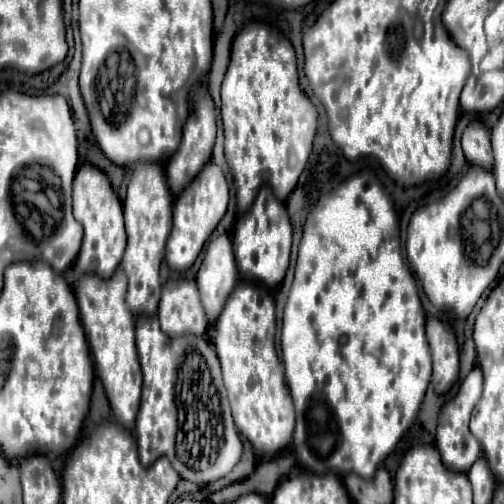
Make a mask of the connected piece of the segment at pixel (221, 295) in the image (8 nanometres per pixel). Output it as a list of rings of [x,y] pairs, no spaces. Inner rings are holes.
[[[220,235],[210,241],[196,275],[202,305],[210,323],[218,319],[238,277],[236,261],[232,259],[232,241],[228,235]]]

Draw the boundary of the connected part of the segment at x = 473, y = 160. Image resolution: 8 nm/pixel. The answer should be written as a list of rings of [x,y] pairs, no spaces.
[[[472,121],[462,135],[462,149],[470,165],[478,165],[486,171],[492,169],[492,147],[490,147],[490,129],[480,121]]]

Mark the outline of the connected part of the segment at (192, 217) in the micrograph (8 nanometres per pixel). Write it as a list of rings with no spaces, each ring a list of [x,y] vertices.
[[[208,163],[204,171],[188,185],[188,191],[174,203],[174,225],[166,243],[166,263],[172,271],[188,271],[200,255],[204,243],[224,217],[228,207],[228,183],[216,163]]]

